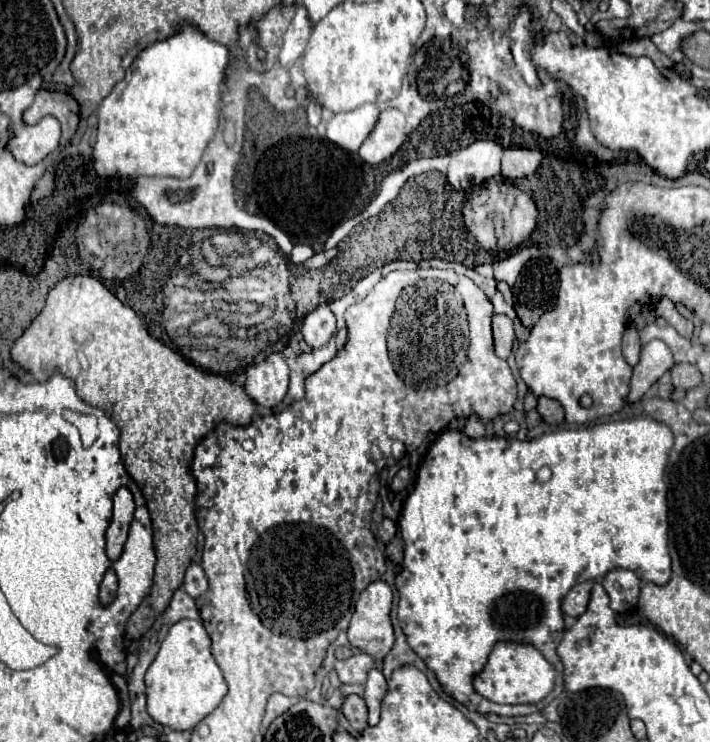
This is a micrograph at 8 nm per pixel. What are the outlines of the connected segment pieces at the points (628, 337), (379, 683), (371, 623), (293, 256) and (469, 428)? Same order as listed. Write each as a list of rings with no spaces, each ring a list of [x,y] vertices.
[[[628,325],[626,331],[624,331],[624,339],[622,339],[622,353],[624,353],[624,359],[628,365],[636,365],[638,363],[638,357],[640,357],[640,337],[638,337],[638,331],[636,327]]]
[[[372,669],[368,673],[368,681],[366,681],[366,693],[364,693],[364,701],[368,705],[368,713],[370,713],[370,725],[376,725],[380,721],[380,705],[382,699],[386,695],[386,679],[378,669]]]
[[[374,581],[360,593],[356,601],[356,611],[348,627],[348,641],[352,643],[352,647],[358,647],[360,651],[368,653],[374,659],[384,659],[388,655],[388,651],[394,645],[390,607],[392,607],[392,589],[386,581]]]
[[[294,245],[292,253],[290,253],[290,261],[296,263],[296,265],[300,265],[300,263],[308,261],[312,255],[314,255],[314,251],[308,245]]]
[[[470,417],[468,419],[468,423],[466,423],[466,427],[464,427],[464,433],[468,435],[468,437],[482,437],[484,435],[484,423],[480,423],[476,417]]]

